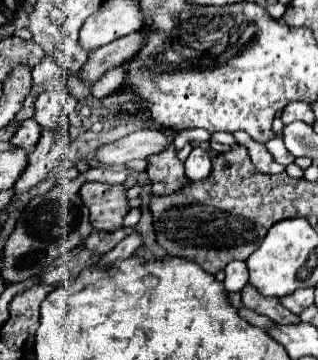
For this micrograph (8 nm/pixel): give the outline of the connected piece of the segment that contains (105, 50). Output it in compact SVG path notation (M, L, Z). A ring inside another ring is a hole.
M134 31L134 33L126 35L126 37L120 37L120 39L104 45L104 47L100 47L98 51L94 51L94 53L88 57L84 69L78 73L80 81L82 81L88 89L92 89L92 85L94 85L108 69L112 69L112 67L124 63L126 59L130 59L130 57L140 49L142 39L144 39L144 33L142 33L142 31Z

